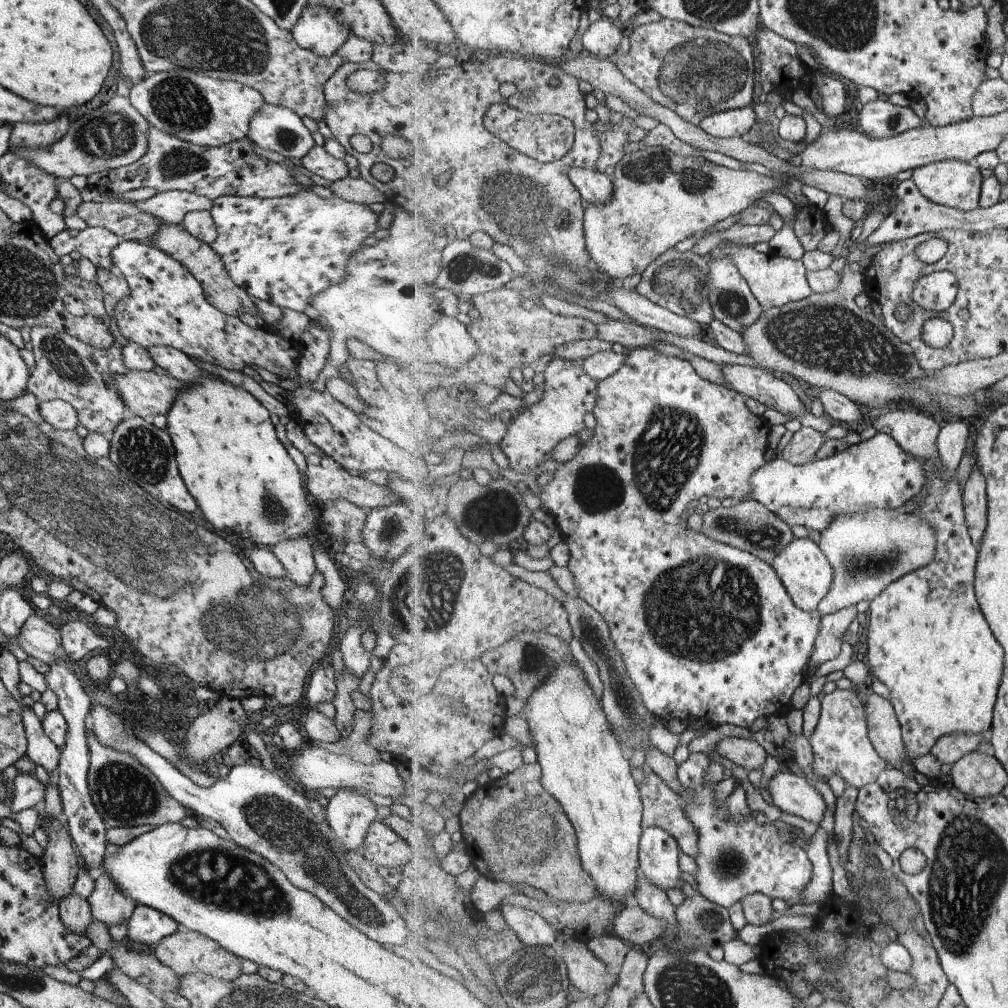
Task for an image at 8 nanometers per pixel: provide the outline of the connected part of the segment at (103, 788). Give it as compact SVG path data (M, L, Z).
M86 730L86 741L88 744L86 783L93 806L107 829L144 824L158 827L165 823L178 823L189 815L188 810L173 800L164 791L160 782L157 782L152 772L143 768L133 755L102 747L95 740L92 731Z

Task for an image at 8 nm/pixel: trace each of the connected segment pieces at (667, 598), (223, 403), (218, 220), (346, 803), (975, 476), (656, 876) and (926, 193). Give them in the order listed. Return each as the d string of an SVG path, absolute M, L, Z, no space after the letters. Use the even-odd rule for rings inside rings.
M639 347L631 350L625 364L613 376L598 384L598 406L593 414L597 420L591 440L582 445L581 450L563 466L540 482L542 498L541 508L555 517L562 538L570 548L571 560L567 566L573 572L578 596L586 600L605 618L612 630L615 648L620 650L624 658L627 672L631 675L635 686L642 694L643 704L661 720L670 722L679 719L702 725L703 722L729 723L749 728L759 716L768 717L790 710L791 696L805 683L808 676L809 658L813 654L815 640L819 636L821 613L805 612L791 598L790 592L783 584L782 577L766 560L723 542L704 536L700 531L694 532L686 524L685 506L697 499L699 492L714 490L719 495L731 497L734 501L747 501L752 493L752 479L755 471L764 465L763 453L769 444L770 421L766 416L758 417L747 406L745 395L725 385L715 384L701 378L691 362L677 356L658 352L653 347Z
M201 377L194 383L185 385L178 395L173 399L171 406L166 414L166 432L170 436L172 447L174 450L176 467L185 484L185 488L189 491L189 494L195 499L199 510L203 512L205 520L219 532L233 532L239 536L239 540L245 544L245 546L259 545L267 547L284 541L287 539L294 539L297 537L305 537L311 533L314 535L314 531L319 530L319 522L313 524L313 510L311 509L312 500L309 498L309 494L304 487L303 476L298 473L296 464L289 458L285 447L279 442L277 438L275 427L271 424L269 413L267 410L247 391L242 387L231 385L228 381L222 380L218 377Z
M303 190L288 197L260 199L259 197L228 197L212 200L209 210L217 236L208 244L219 255L231 280L255 298L269 301L279 308L302 312L315 294L337 284L351 258L362 247L363 240L380 226L380 217L369 206L348 200L320 198Z
M358 789L340 790L327 799L325 821L347 854L361 846L369 824L378 819L375 805Z
M979 467L973 469L963 494L970 535L980 550L988 525L988 492L986 476Z
M647 827L644 829L640 844L640 868L644 875L657 886L665 890L676 886L680 888L681 866L679 866L679 851L677 841L670 832L661 827Z
M945 159L928 165L917 167L911 177L921 190L924 197L934 203L945 205L960 211L974 211L980 206L982 184L984 181L981 170L971 163L955 159Z

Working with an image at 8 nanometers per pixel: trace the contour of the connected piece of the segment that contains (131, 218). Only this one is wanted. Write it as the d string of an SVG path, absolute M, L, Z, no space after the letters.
M81 201L76 208L76 215L86 226L102 226L114 235L125 240L152 244L150 238L163 223L131 202L94 203Z

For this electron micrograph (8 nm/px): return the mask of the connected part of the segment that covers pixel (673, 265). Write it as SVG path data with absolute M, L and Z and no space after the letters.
M671 249L654 260L642 274L637 290L645 297L680 315L689 314L697 302L703 302L710 294L710 270L708 258L695 254L692 250L680 252Z

